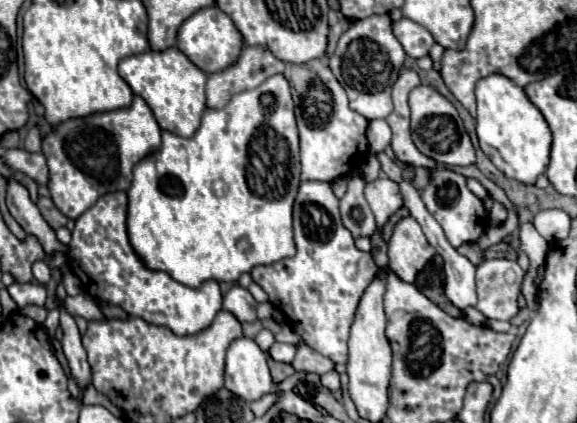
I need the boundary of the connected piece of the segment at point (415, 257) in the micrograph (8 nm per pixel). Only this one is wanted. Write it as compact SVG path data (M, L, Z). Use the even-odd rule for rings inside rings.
M404 217L396 223L388 241L390 267L402 281L414 283L418 271L434 257L432 245L426 241L422 227L414 217Z

